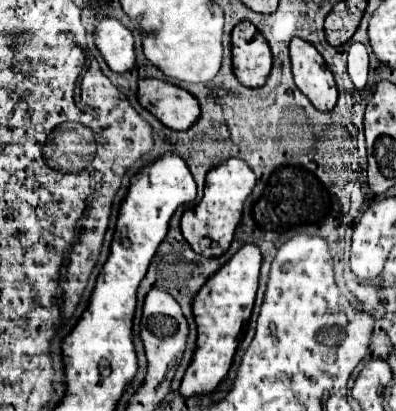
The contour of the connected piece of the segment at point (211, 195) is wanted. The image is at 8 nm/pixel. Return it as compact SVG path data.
M229 158L219 166L215 166L213 170L209 170L203 200L193 210L187 210L181 218L183 238L191 244L195 252L203 256L221 256L229 248L235 228L241 220L243 204L251 194L253 186L255 186L253 170L239 158Z

